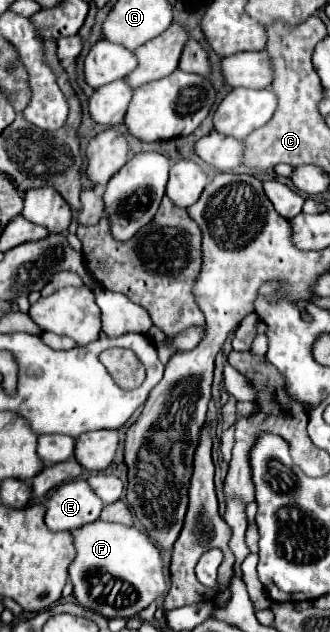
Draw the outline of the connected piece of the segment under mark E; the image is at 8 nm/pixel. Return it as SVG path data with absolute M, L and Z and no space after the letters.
M86 480L62 484L46 504L46 524L50 530L76 530L100 518L104 502Z

